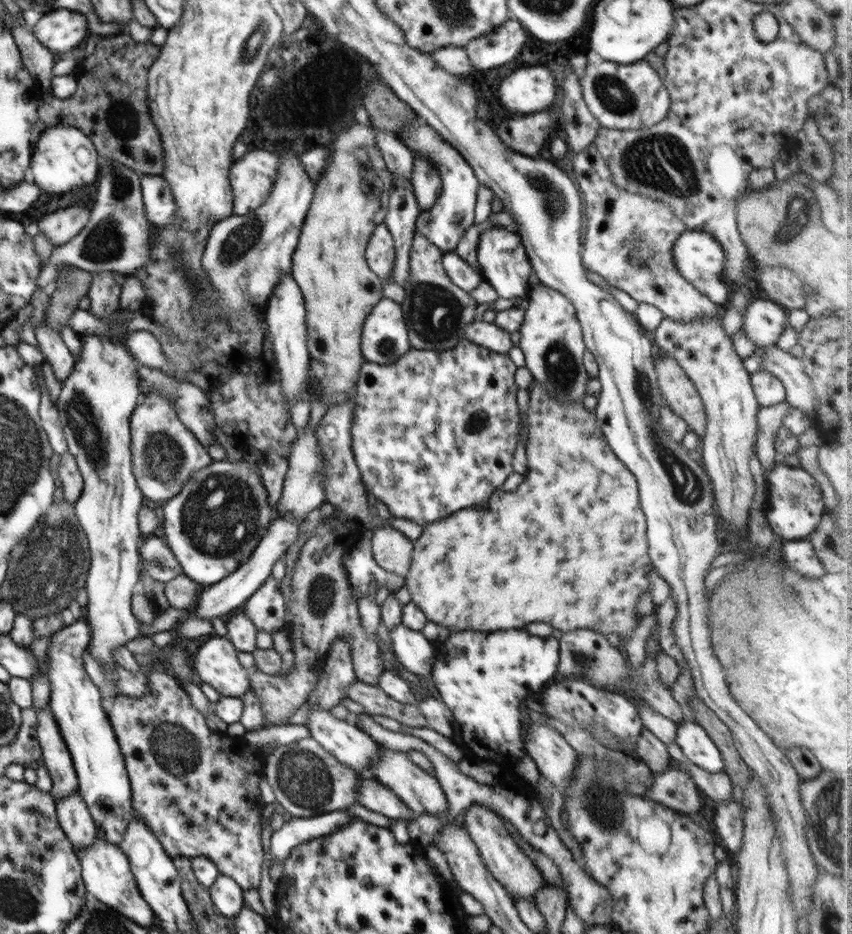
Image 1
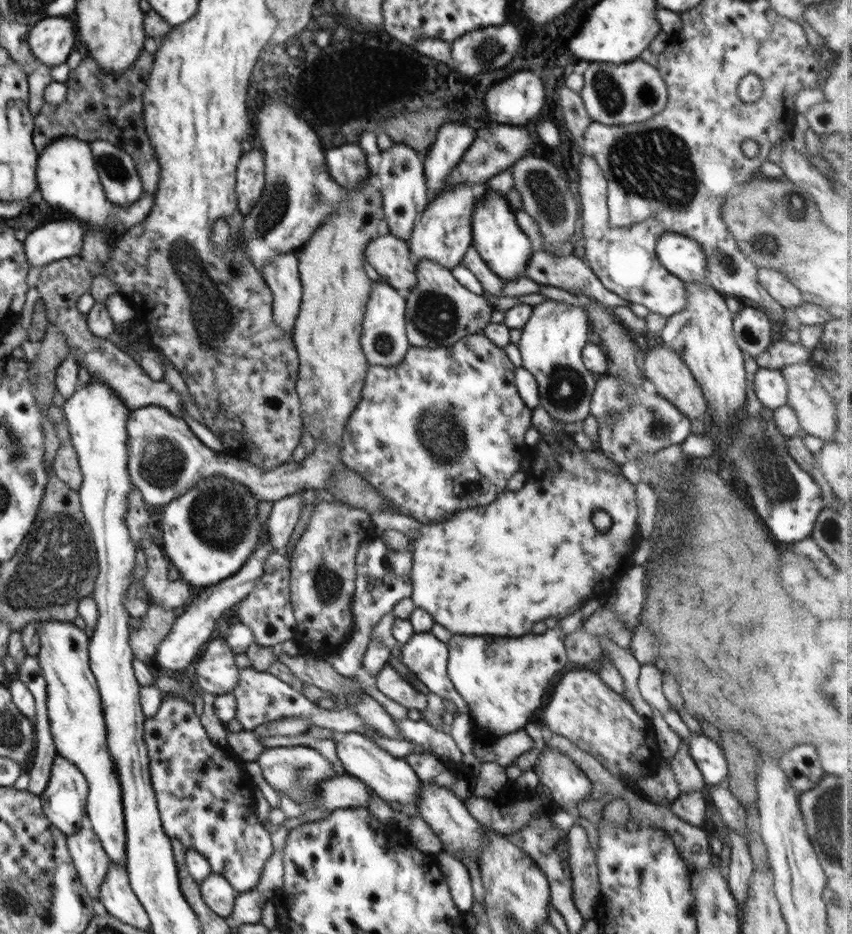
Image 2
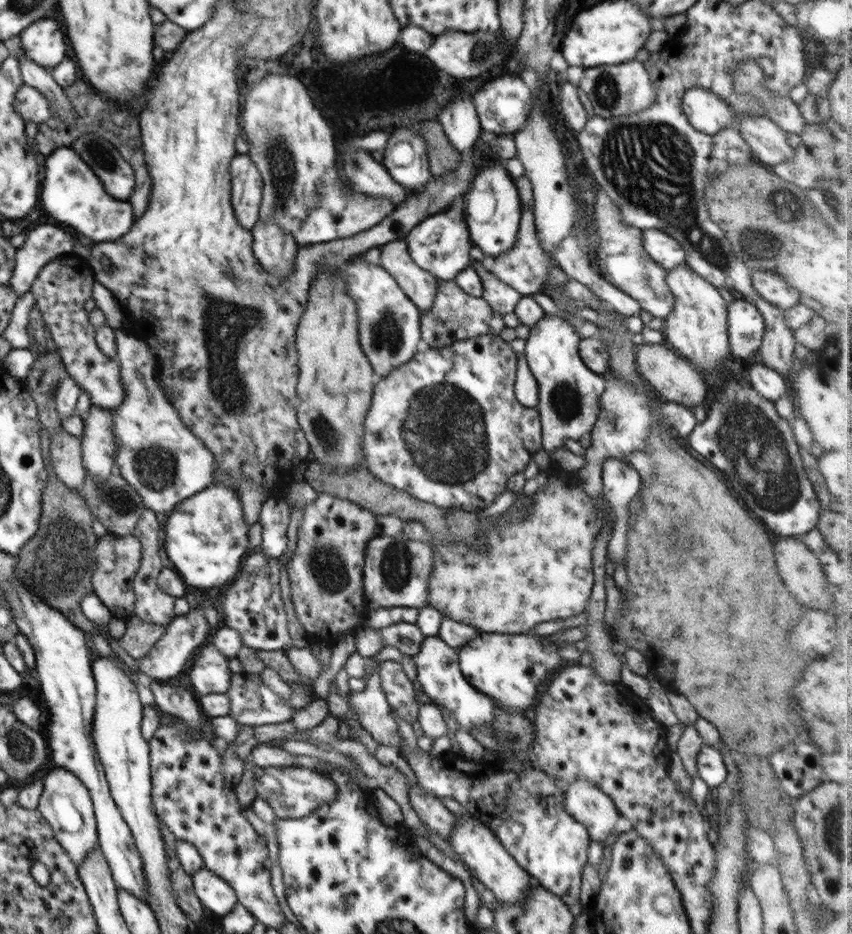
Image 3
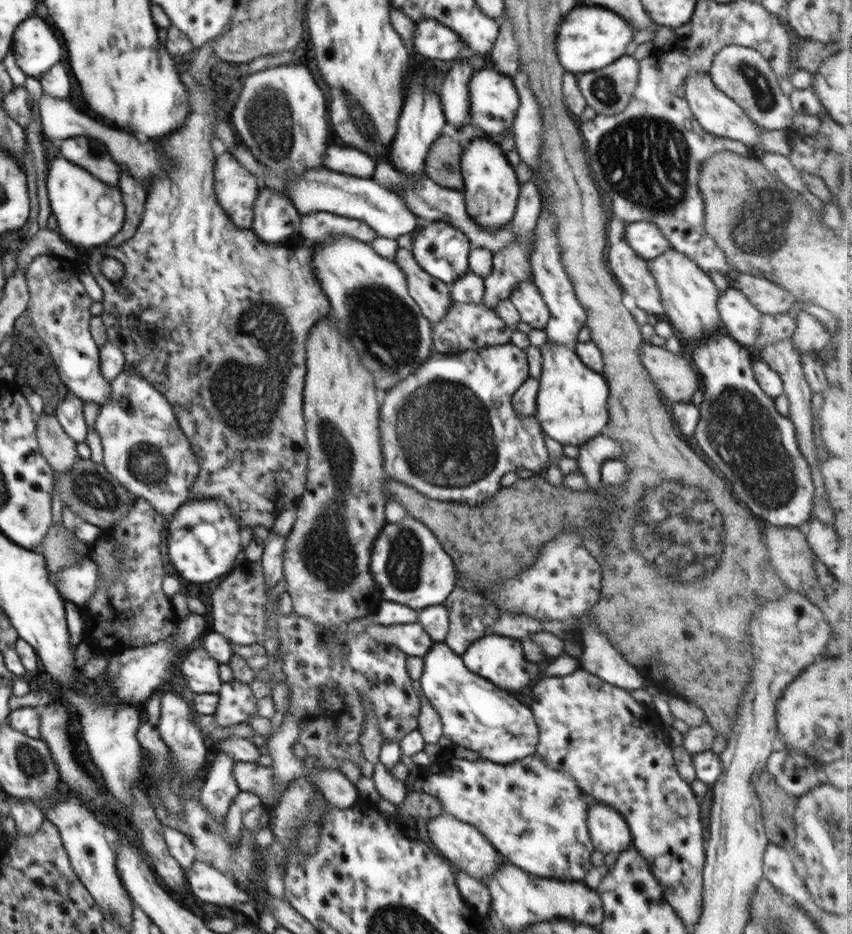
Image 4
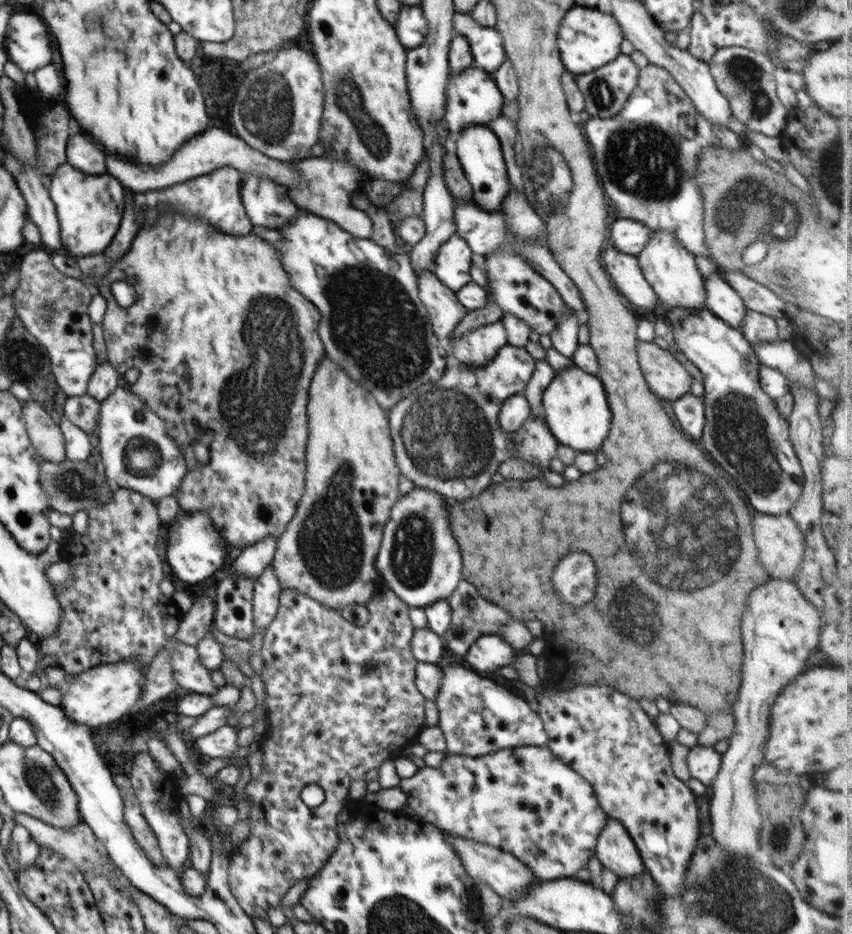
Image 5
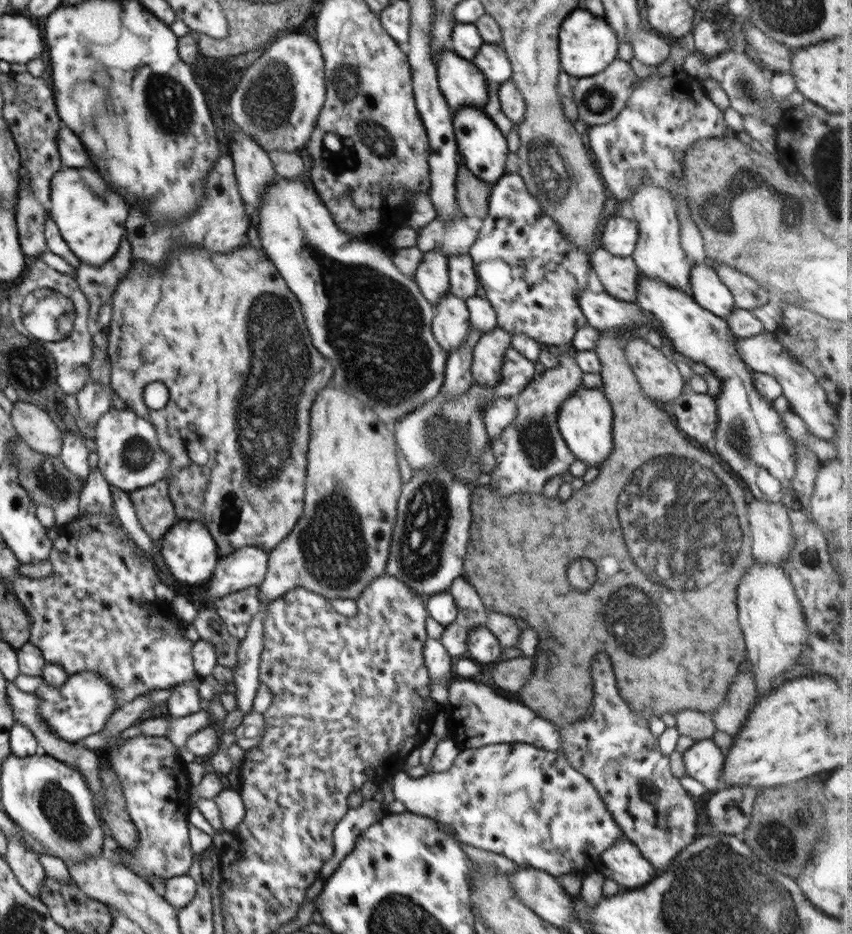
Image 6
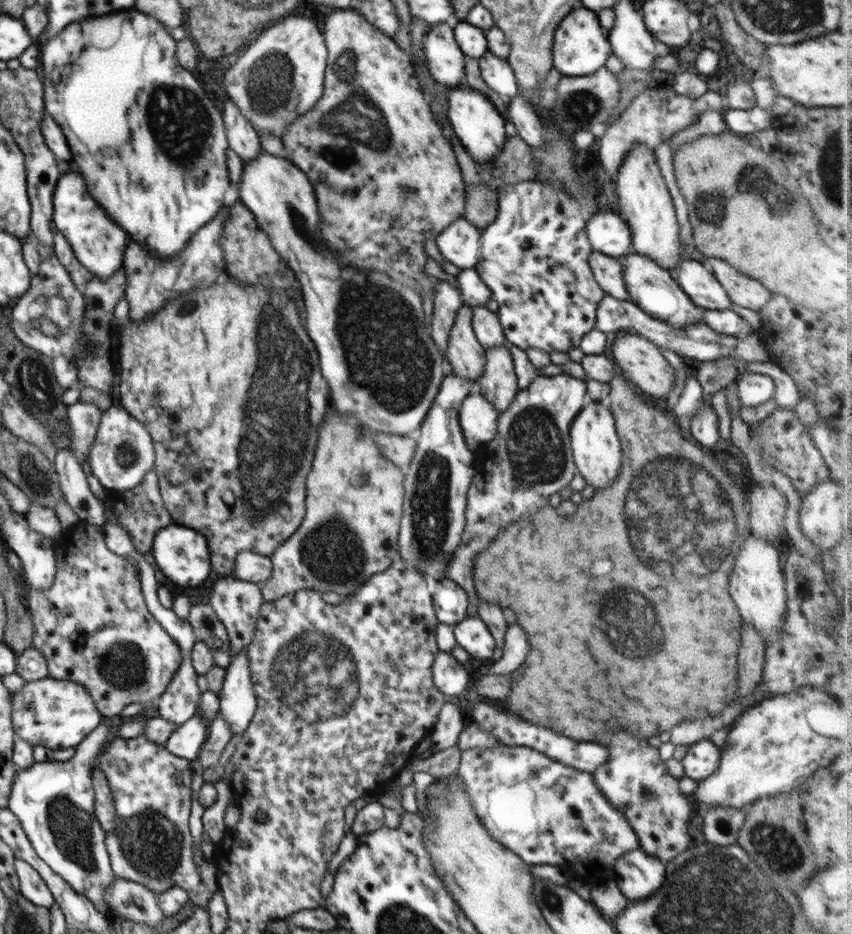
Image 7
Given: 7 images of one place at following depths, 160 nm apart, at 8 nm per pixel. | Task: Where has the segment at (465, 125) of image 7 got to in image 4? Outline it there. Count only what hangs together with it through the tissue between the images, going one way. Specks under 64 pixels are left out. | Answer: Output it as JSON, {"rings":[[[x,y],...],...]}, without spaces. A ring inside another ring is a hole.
{"rings":[[[492,137],[476,138],[463,147],[461,174],[466,212],[470,218],[491,233],[497,233],[502,225],[514,219],[520,183],[514,167],[508,162],[506,154],[494,144]]]}

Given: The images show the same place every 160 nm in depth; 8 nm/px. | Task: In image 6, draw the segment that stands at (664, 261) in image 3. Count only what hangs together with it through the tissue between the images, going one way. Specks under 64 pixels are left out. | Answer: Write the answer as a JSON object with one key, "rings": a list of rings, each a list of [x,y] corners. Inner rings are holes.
{"rings":[[[616,214],[608,219],[604,230],[600,231],[598,244],[614,256],[628,257],[634,252],[638,240],[638,227],[634,220]]]}

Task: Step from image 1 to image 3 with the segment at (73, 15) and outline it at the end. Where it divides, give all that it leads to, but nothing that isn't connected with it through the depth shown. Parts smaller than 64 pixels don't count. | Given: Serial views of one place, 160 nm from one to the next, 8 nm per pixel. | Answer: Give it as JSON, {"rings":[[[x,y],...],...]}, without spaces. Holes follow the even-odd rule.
{"rings":[[[40,19],[29,24],[19,34],[21,49],[28,60],[47,69],[53,69],[66,59],[67,36],[62,24],[54,19]]]}

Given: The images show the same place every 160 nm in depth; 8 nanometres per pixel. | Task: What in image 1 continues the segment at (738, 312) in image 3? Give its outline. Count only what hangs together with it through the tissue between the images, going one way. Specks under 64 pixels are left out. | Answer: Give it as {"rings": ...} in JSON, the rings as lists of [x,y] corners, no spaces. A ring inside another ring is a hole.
{"rings":[[[760,295],[743,314],[743,329],[756,347],[766,347],[778,342],[788,325],[788,310]]]}

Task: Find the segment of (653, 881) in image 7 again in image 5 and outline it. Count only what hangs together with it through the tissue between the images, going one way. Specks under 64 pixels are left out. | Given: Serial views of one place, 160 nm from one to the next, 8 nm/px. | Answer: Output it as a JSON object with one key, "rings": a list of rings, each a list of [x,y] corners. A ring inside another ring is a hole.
{"rings":[[[608,819],[596,843],[595,856],[619,877],[630,878],[645,874],[645,866],[635,842],[622,823]]]}

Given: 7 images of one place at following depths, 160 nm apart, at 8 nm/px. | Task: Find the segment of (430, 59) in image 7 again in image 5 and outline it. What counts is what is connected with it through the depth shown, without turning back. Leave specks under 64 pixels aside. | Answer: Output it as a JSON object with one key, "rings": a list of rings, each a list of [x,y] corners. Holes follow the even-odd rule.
{"rings":[[[474,66],[465,68],[457,75],[449,76],[446,85],[447,101],[443,125],[449,131],[451,143],[460,135],[466,125],[487,125],[493,118],[502,113],[505,105],[504,97],[491,73]]]}

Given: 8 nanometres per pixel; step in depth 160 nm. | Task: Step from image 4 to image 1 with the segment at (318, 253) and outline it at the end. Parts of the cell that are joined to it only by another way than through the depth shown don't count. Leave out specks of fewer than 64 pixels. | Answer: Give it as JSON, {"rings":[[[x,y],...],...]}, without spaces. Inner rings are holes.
{"rings":[[[383,296],[363,324],[361,353],[364,361],[394,364],[410,348],[401,304]]]}

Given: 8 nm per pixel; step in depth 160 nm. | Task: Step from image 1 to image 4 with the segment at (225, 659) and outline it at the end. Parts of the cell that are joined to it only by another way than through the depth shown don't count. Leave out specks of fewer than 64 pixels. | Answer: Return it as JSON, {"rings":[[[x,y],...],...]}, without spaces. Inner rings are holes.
{"rings":[[[202,646],[188,649],[180,659],[177,672],[186,681],[187,687],[196,694],[217,694],[222,687],[218,661]]]}

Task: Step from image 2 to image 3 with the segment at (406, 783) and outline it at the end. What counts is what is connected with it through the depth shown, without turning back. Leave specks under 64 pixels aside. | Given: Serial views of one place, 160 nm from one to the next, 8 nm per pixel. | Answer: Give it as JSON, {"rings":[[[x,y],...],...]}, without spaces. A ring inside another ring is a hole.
{"rings":[[[411,775],[407,779],[407,793],[418,818],[441,838],[449,838],[459,820],[447,807],[441,798],[426,792]]]}

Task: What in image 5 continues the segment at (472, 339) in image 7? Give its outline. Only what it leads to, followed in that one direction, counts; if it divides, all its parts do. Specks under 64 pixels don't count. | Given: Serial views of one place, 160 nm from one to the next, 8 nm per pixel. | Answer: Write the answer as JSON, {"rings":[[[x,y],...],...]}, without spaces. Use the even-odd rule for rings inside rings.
{"rings":[[[432,272],[418,273],[419,297],[430,317],[433,333],[440,339],[450,337],[459,322],[469,314],[457,294]]]}

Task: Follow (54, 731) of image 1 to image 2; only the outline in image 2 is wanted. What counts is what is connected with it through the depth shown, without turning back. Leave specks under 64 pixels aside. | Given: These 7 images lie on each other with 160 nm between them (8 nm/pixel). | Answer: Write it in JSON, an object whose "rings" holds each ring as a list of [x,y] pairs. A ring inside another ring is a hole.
{"rings":[[[56,753],[47,787],[39,797],[46,818],[49,818],[49,821],[61,830],[62,834],[70,836],[81,828],[83,816],[87,816],[88,793],[89,784],[86,777],[72,765],[72,762],[66,761],[66,758]]]}

